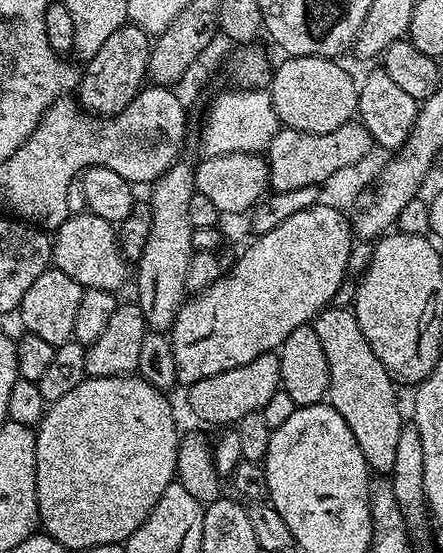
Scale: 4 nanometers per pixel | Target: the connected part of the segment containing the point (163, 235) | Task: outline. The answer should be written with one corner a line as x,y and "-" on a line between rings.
185,159
178,160
158,181
152,182
153,194
147,197
151,207
151,235
147,235
147,247
135,262
135,281
137,277
136,304
140,305
145,324
150,330
168,331
173,327
175,315
181,309
187,294
187,263
191,263
194,227
187,219
191,211
191,195
197,192
195,169

